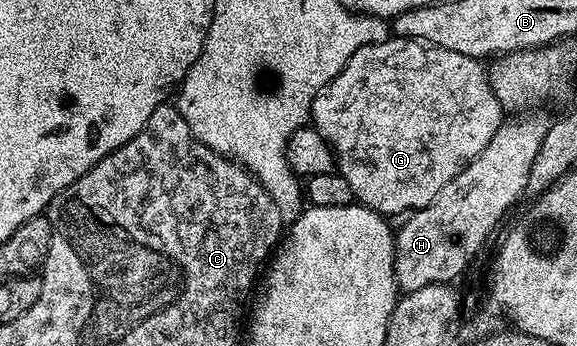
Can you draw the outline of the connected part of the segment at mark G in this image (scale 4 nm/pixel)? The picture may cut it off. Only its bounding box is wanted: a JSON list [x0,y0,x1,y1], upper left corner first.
[311,37,503,217]

